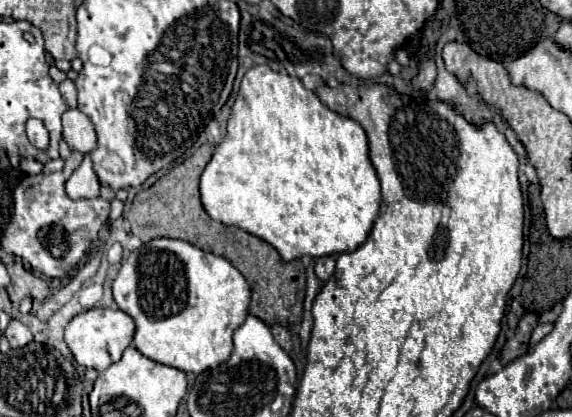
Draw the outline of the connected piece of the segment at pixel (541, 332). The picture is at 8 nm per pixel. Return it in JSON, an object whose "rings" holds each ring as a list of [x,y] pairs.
{"rings":[[[554,321],[552,323],[542,323],[542,325],[538,325],[536,329],[534,329],[534,333],[532,333],[532,341],[530,341],[530,347],[534,347],[540,339],[544,339],[550,331],[554,329]]]}

